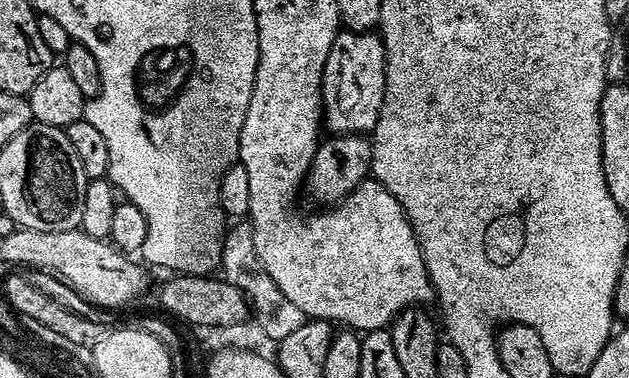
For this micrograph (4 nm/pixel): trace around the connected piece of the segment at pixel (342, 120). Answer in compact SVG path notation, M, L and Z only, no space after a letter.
M375 31L337 32L330 46L330 54L326 58L324 73L320 79L320 101L324 104L322 124L332 134L368 134L378 122L378 114L382 110L384 91L386 90L386 54L384 42Z

